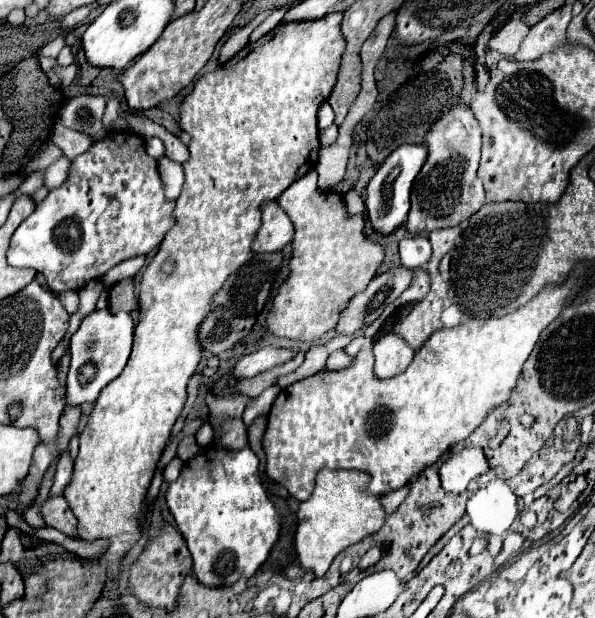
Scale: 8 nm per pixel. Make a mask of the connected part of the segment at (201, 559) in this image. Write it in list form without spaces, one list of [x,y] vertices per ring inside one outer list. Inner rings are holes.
[[[208,446],[196,460],[184,464],[176,482],[166,492],[166,504],[176,520],[180,534],[184,536],[194,560],[194,574],[204,586],[232,586],[242,576],[250,578],[268,558],[270,548],[278,540],[280,516],[270,502],[264,486],[258,478],[258,458],[250,448],[238,452]]]

